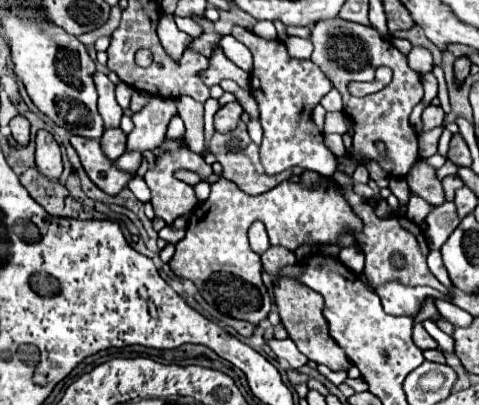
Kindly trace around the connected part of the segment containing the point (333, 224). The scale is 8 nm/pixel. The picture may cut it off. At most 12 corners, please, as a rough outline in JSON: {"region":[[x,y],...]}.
{"region":[[220,177],[170,269],[222,315],[270,313],[248,227],[270,245],[356,241],[334,181],[256,197]]}

